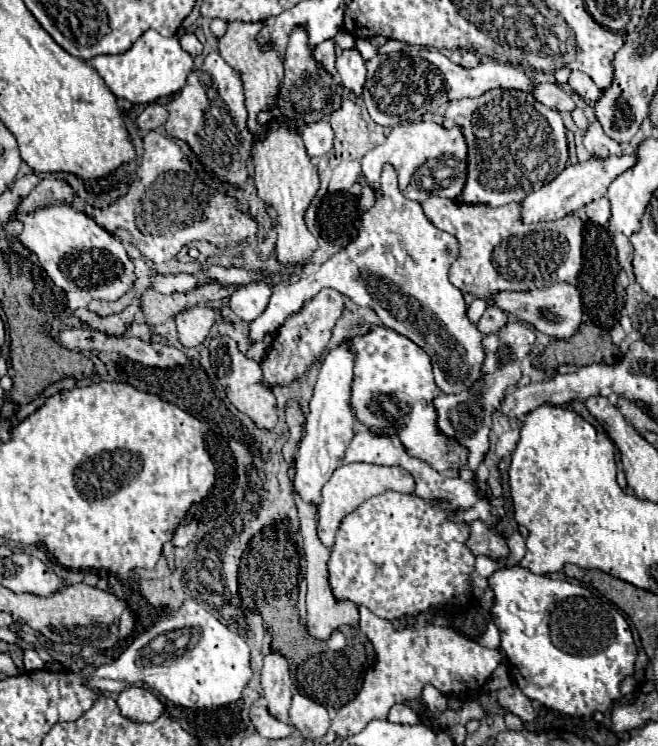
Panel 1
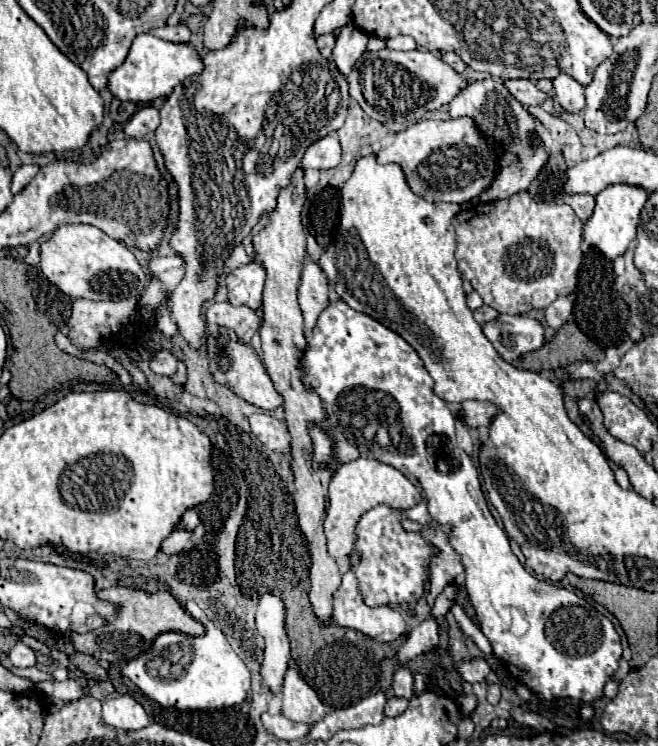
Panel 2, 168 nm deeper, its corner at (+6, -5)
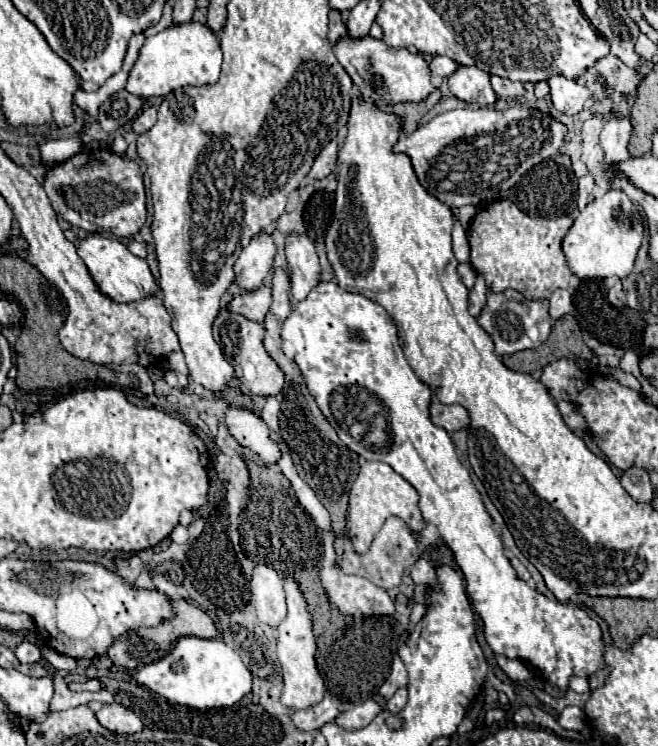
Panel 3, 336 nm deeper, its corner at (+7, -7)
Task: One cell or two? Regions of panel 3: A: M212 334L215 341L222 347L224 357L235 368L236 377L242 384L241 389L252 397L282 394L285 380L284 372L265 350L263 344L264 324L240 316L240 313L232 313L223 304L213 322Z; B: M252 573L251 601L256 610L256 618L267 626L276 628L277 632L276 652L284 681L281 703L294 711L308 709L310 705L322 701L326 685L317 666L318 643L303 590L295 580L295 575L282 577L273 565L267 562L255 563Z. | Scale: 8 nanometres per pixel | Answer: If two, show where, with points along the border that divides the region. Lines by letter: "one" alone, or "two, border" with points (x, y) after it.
A: one
B: two, border (283, 577), (281, 579), (285, 595), (286, 614), (277, 627)

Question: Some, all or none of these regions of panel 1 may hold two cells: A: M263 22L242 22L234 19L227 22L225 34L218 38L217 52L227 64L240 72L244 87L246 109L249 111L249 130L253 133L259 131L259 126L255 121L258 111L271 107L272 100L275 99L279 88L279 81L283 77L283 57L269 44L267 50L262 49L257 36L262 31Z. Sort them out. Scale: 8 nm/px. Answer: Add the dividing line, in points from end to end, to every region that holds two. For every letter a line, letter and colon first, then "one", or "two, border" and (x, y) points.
A: one

